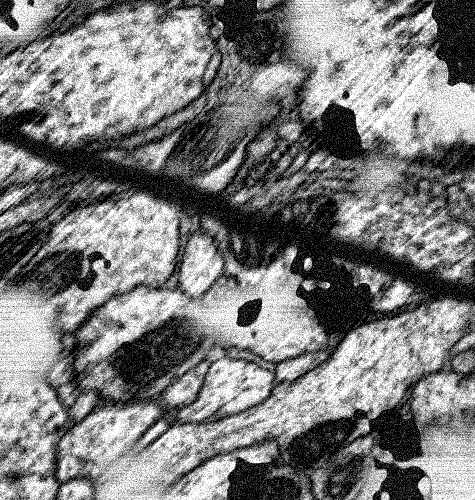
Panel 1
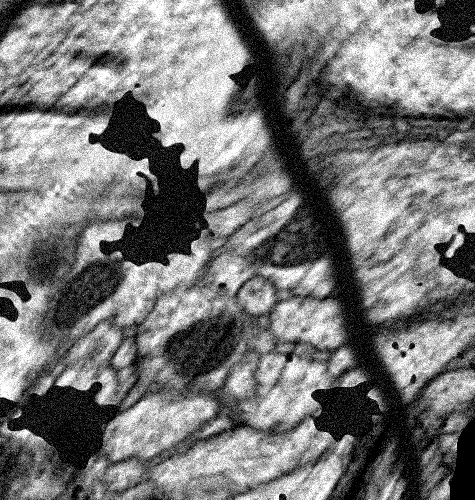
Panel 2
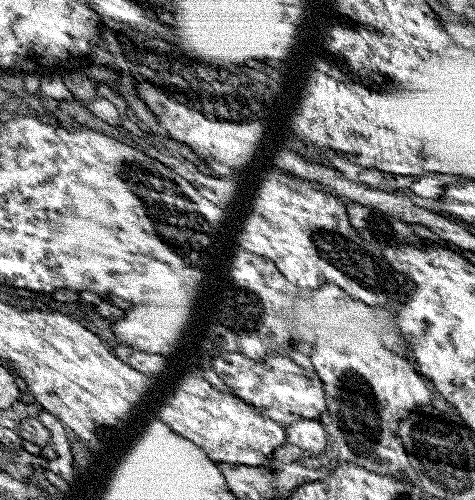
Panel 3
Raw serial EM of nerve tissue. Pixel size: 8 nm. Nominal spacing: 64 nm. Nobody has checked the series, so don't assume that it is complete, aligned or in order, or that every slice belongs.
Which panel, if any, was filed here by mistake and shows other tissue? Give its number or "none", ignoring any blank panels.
none

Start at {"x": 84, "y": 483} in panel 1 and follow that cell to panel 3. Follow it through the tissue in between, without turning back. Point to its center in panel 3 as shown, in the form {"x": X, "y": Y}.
{"x": 311, "y": 437}

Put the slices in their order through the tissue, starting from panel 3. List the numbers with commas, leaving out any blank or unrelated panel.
3, 2, 1

